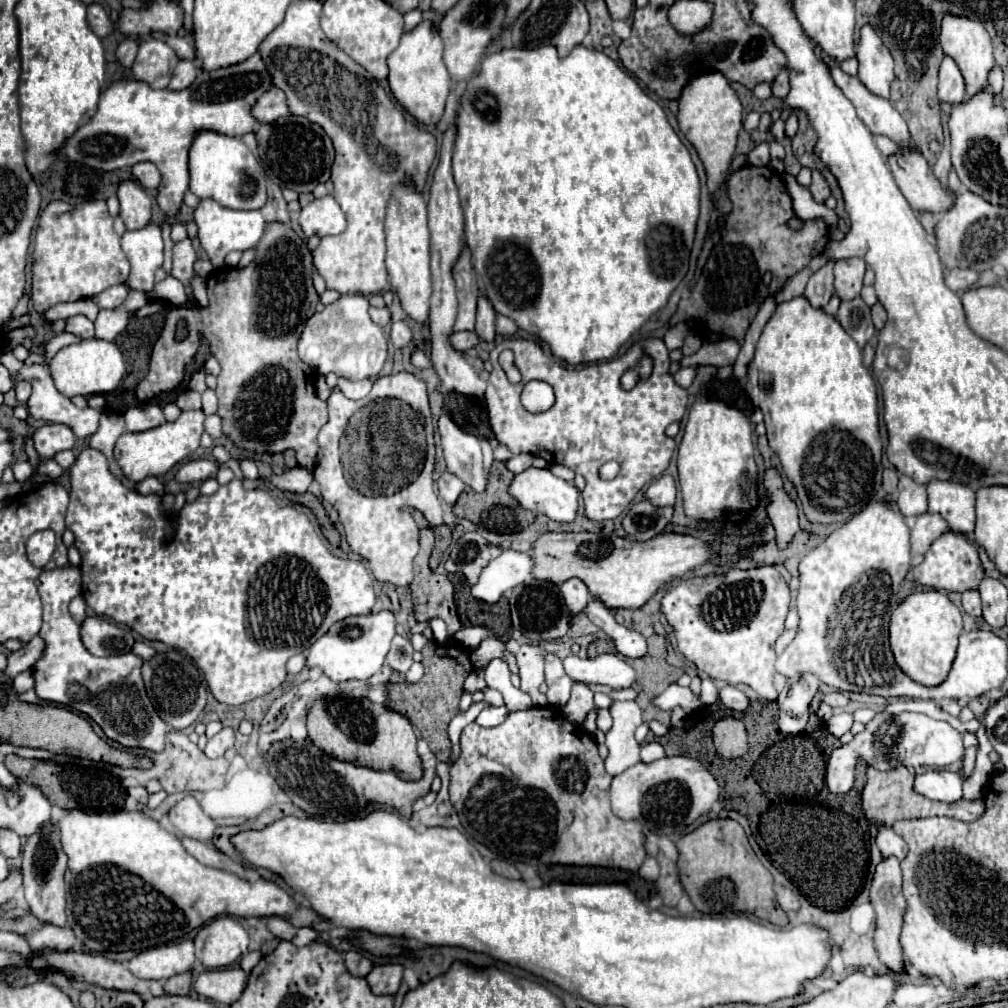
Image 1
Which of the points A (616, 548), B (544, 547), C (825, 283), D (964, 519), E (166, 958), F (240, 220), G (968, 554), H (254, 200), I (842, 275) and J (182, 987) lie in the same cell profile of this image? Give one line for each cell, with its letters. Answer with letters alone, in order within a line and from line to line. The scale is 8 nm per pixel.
A B
C
D
E
F
G
H
I
J

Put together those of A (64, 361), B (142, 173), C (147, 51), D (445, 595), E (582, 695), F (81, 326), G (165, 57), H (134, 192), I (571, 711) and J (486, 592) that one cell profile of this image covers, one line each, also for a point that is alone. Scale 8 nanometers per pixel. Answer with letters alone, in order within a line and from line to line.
A
B
C G
D
E I
F
H
J

